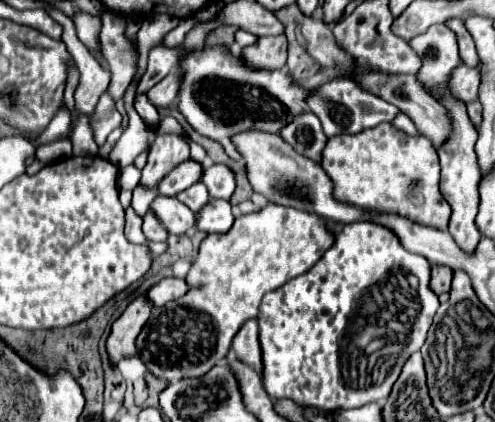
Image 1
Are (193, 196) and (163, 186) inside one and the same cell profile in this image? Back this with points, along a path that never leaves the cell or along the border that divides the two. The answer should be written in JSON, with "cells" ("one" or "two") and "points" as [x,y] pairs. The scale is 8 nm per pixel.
{"cells":"two","points":[[175,197],[184,189],[188,189],[194,183],[199,182]]}

